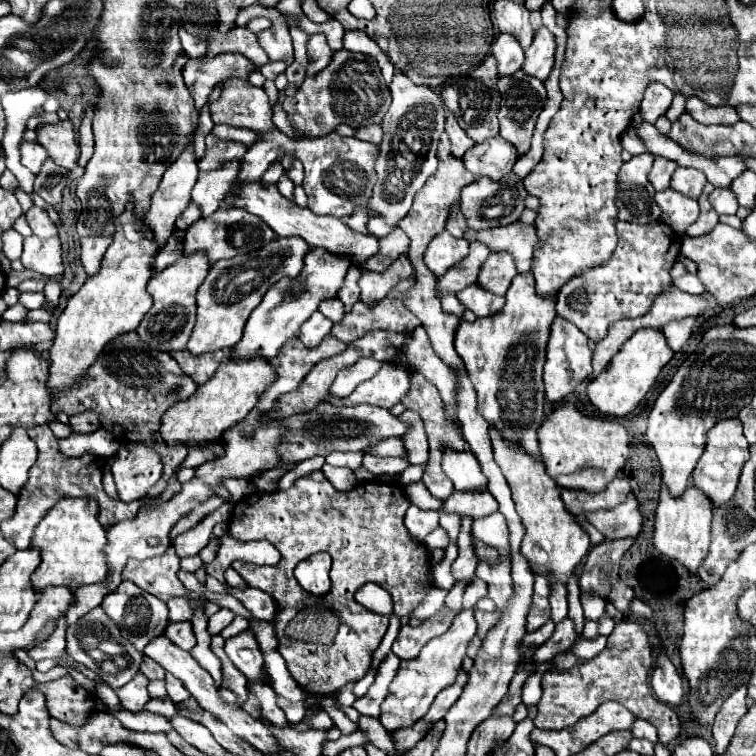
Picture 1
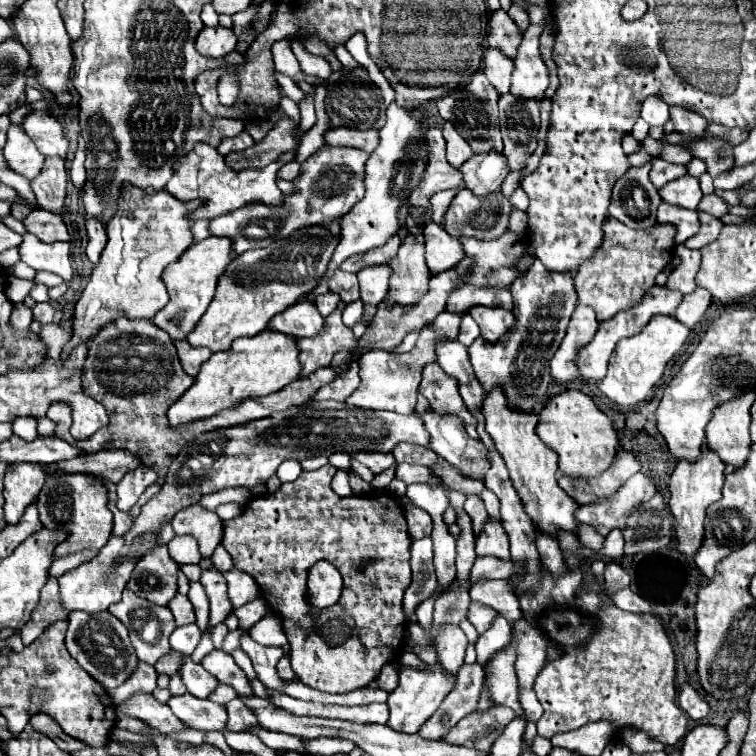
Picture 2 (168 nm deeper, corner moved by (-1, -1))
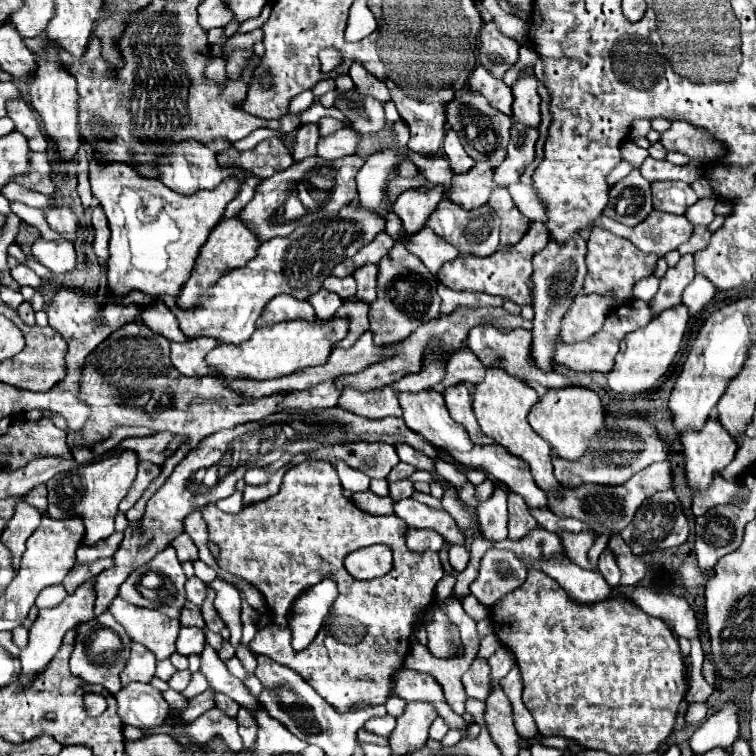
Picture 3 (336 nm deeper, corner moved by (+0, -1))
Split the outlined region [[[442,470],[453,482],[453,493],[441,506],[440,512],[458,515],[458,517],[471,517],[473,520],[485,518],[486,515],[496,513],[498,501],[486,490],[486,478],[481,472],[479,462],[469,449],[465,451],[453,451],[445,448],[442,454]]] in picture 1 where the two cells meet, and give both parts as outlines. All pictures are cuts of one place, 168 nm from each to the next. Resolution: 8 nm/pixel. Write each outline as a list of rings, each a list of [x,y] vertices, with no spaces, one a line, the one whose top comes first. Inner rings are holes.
[[[445,448],[441,465],[445,475],[453,482],[454,491],[486,491],[486,478],[481,472],[477,458],[469,449],[458,452]]]
[[[454,491],[441,506],[440,512],[458,515],[458,517],[471,517],[473,520],[485,518],[486,515],[496,513],[498,501],[489,491],[461,492]]]

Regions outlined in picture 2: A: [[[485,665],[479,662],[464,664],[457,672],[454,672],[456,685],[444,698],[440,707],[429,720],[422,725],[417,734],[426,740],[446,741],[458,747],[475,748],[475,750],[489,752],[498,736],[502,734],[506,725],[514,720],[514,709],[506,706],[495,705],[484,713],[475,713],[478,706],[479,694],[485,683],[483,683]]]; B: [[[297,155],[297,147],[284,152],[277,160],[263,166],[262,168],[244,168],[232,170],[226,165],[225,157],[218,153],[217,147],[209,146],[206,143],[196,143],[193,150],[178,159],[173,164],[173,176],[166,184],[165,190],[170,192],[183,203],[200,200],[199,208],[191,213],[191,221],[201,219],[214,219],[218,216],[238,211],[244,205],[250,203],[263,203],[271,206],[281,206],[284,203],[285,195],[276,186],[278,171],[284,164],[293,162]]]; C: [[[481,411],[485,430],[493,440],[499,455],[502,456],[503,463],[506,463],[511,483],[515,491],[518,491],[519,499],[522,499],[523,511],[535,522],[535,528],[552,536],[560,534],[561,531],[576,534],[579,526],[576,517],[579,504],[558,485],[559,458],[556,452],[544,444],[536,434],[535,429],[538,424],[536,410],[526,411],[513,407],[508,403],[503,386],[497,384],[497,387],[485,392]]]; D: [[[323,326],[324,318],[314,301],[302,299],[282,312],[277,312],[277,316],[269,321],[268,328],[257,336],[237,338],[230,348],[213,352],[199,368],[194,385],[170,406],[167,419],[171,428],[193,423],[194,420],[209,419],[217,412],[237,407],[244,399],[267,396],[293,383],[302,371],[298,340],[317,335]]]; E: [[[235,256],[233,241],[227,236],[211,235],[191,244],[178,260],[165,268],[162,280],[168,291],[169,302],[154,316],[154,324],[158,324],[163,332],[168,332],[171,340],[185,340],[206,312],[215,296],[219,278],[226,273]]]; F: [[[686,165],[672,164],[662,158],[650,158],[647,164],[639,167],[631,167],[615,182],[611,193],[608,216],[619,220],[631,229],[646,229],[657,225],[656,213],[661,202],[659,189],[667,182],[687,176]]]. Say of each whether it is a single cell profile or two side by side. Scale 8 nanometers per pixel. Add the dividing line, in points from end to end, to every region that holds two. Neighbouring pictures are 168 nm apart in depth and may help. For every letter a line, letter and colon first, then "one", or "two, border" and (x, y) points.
A: two, border (474, 713), (471, 712), (462, 717), (449, 730), (443, 740)
B: one
C: one
D: two, border (268, 328), (284, 331), (298, 339)
E: one
F: two, border (650, 160), (648, 178), (658, 189)

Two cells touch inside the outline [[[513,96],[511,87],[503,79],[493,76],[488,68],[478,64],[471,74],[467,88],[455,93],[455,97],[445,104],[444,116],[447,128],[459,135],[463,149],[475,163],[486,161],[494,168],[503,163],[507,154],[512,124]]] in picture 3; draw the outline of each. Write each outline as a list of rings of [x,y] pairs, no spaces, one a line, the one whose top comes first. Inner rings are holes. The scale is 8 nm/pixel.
[[[478,64],[471,74],[467,88],[485,96],[492,106],[506,116],[512,115],[513,96],[511,87],[503,79],[493,76],[488,68]]]
[[[468,88],[459,90],[455,93],[455,97],[445,104],[444,116],[447,128],[457,132],[463,149],[475,163],[486,161],[493,169],[503,163],[507,154],[512,121],[510,116],[492,106],[485,96]]]

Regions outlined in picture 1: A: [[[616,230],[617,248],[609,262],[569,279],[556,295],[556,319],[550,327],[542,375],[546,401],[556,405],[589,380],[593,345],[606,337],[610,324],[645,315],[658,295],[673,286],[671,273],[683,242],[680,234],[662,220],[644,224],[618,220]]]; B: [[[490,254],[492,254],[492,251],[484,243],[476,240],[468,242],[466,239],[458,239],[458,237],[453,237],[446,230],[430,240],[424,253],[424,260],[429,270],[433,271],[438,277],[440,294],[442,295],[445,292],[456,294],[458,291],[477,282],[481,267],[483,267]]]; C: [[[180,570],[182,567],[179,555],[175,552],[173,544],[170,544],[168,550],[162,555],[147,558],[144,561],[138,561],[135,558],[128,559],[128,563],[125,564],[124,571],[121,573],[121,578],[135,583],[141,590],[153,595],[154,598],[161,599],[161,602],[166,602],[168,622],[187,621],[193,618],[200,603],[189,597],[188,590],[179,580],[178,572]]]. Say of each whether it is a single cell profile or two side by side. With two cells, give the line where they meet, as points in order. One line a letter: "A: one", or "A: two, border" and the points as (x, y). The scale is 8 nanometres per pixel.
A: two, border (556, 316), (565, 318), (575, 325), (592, 345)
B: two, border (470, 242), (469, 250), (464, 257), (438, 277)
C: two, border (166, 602), (176, 596), (182, 597), (194, 611)

